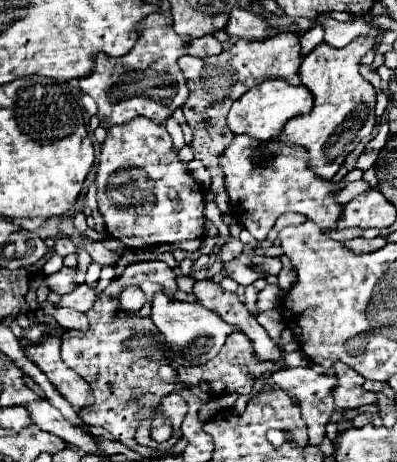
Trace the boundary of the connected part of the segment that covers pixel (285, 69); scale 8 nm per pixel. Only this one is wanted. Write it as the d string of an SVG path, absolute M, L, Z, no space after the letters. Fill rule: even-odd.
M281 33L267 41L237 41L229 51L223 51L217 57L191 57L185 55L179 59L179 67L187 79L189 97L183 105L183 115L187 119L187 125L193 129L193 143L191 149L195 153L195 159L199 159L211 173L211 191L223 193L225 181L223 171L217 167L219 157L223 155L223 149L233 141L233 133L227 129L225 119L227 113L243 93L247 93L253 85L259 85L267 79L283 79L289 85L301 85L297 69L303 61L299 53L299 37L295 33ZM237 77L237 79L235 79Z

